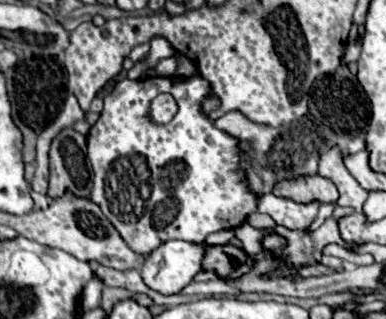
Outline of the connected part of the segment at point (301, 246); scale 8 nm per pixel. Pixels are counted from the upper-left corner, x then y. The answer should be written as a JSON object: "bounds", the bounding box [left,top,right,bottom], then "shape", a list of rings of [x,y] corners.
{"bounds":[260,206,350,267],"shape":[[[336,206],[334,213],[326,219],[320,229],[316,229],[314,233],[304,233],[304,231],[288,231],[288,229],[276,229],[274,233],[280,235],[286,245],[282,251],[268,251],[262,247],[262,239],[260,239],[260,249],[264,253],[268,253],[268,257],[278,257],[278,259],[290,259],[292,263],[296,263],[298,267],[304,265],[314,265],[320,261],[320,253],[322,247],[328,243],[342,243],[344,247],[348,247],[342,237],[338,237],[337,221],[340,217],[350,213],[350,207]]]}

